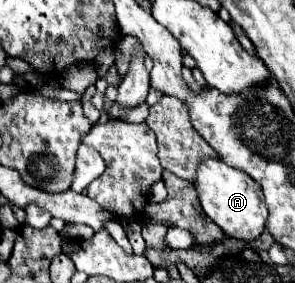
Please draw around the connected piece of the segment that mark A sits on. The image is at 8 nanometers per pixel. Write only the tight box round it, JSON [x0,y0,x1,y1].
[195,159,267,241]

